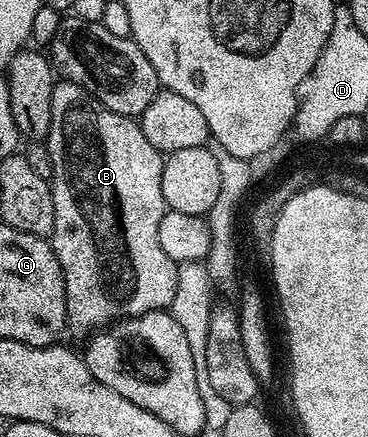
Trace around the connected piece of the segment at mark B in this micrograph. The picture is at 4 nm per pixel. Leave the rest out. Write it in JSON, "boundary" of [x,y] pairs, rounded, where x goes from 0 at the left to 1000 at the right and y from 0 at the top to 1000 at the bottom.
{"boundary":[[[177,183],[160,185],[141,211],[141,275],[120,332],[141,366],[141,394],[133,400],[141,467],[147,469],[141,561],[179,643],[179,735],[188,753],[215,755],[217,762],[242,767],[258,751],[277,751],[307,739],[299,737],[307,728],[370,732],[383,719],[399,719],[405,709],[451,709],[467,696],[467,677],[478,677],[478,632],[486,602],[470,600],[446,579],[446,568],[435,568],[435,503],[457,478],[440,437],[443,346],[402,330],[402,311],[391,311],[383,286],[356,263],[304,256],[291,243],[255,231],[253,220],[236,206]]]}

